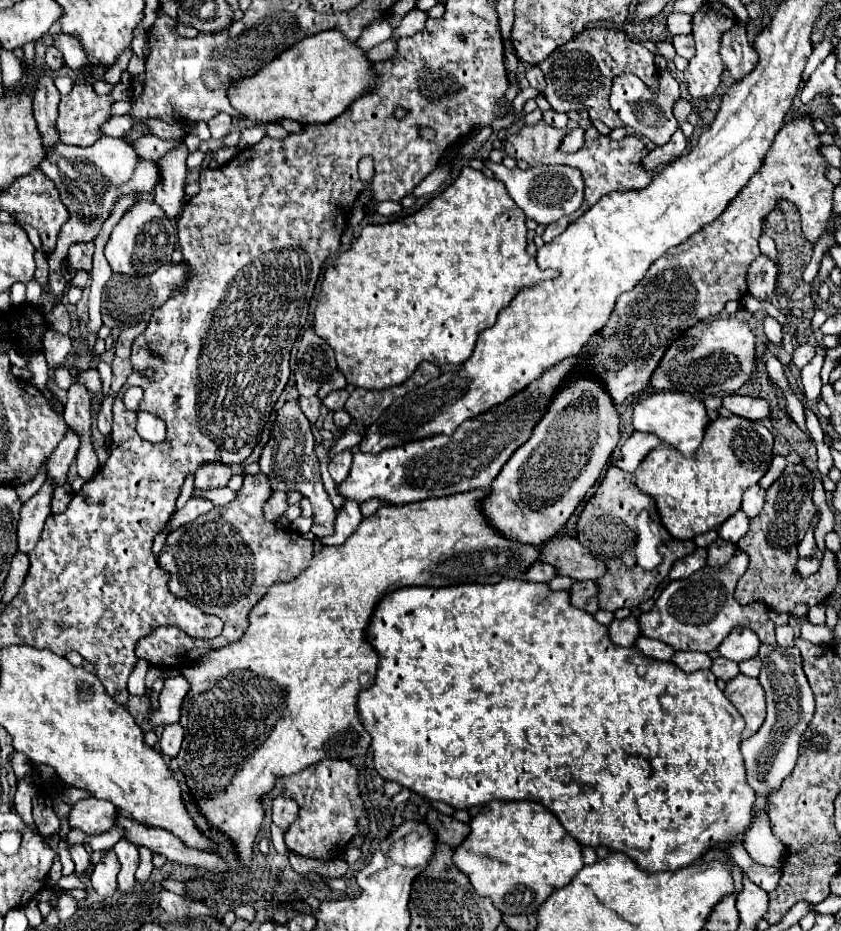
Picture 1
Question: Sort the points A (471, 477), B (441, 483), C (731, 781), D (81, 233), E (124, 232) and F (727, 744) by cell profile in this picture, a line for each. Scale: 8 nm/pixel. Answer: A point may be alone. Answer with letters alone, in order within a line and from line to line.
A B
C F
D
E

